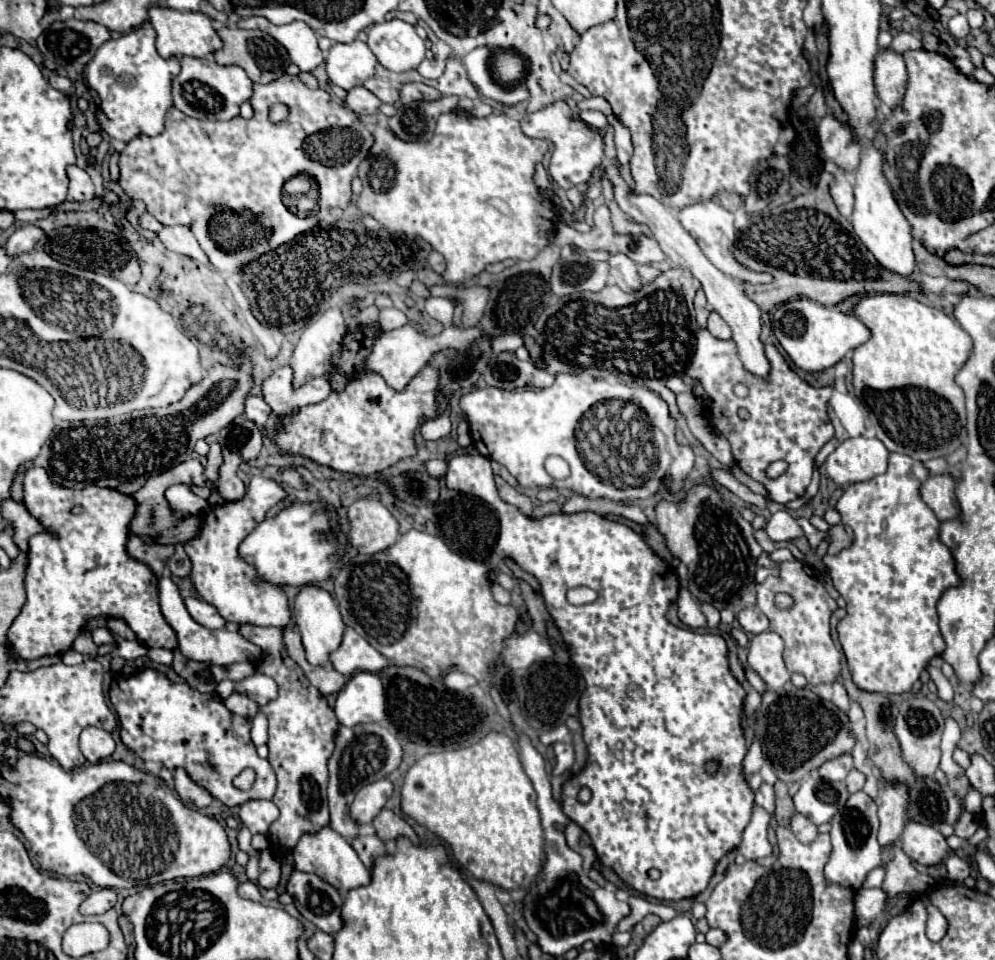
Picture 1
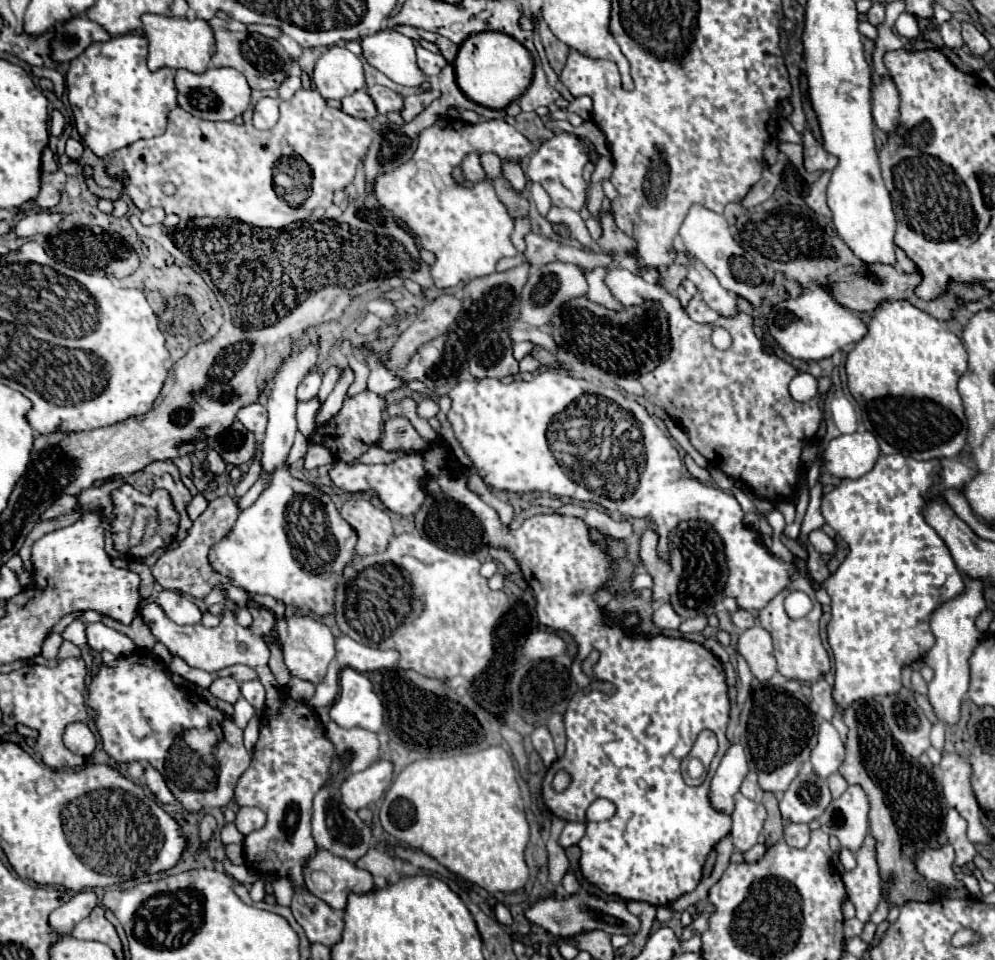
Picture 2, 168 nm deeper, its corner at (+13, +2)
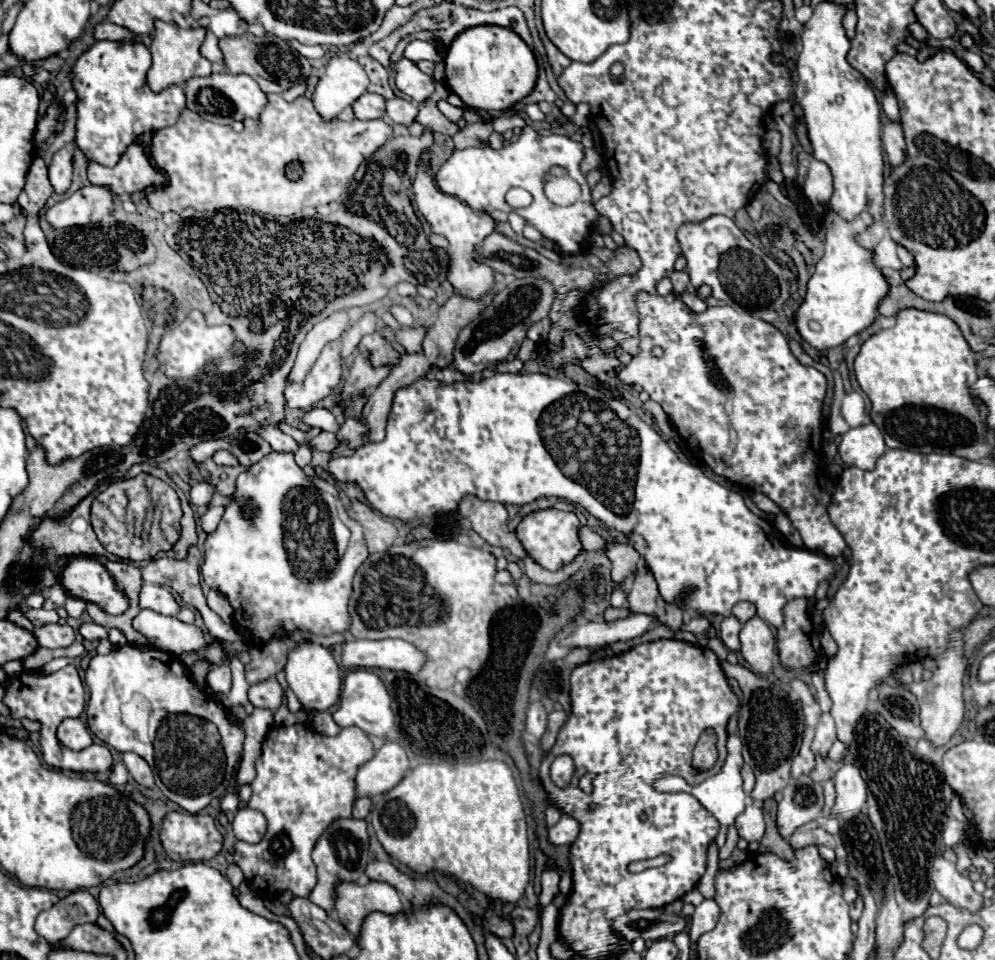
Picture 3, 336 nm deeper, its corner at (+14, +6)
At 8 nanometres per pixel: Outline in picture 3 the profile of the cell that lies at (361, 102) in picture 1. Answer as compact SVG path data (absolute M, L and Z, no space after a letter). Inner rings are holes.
M364 93L360 95L354 105L354 115L356 119L380 119L384 117L384 97L376 95L376 93Z

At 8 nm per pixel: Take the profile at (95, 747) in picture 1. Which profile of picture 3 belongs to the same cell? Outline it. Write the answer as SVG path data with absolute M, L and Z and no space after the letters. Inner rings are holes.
M64 719L58 727L58 739L72 751L80 751L92 745L92 737L80 719Z

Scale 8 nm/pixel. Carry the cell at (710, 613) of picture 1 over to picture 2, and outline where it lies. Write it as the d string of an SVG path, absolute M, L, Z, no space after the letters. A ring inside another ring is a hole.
M695 617L695 619L689 619L689 621L683 621L679 631L681 633L699 633L707 627L707 617Z

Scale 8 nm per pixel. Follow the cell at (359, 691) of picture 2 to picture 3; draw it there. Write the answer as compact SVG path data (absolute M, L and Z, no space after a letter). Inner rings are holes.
M368 669L350 671L344 677L344 687L342 687L342 693L340 693L340 703L338 703L336 711L332 713L332 717L334 717L334 721L340 727L356 725L364 733L376 735L376 737L384 737L392 729L392 725L394 725L394 713L390 709L390 695L388 695L384 683L378 679L378 675L374 675Z

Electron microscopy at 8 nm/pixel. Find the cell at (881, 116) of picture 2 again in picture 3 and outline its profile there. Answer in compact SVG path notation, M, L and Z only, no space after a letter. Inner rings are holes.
M888 121L886 125L882 125L882 143L884 143L884 151L888 153L890 165L900 165L906 157L906 145L898 121Z

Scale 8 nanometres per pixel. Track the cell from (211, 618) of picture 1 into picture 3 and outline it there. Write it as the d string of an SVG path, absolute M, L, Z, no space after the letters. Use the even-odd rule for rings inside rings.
M152 583L142 585L140 607L152 609L162 615L178 615L178 611L180 611L180 605L176 603L170 589L166 585L152 585Z

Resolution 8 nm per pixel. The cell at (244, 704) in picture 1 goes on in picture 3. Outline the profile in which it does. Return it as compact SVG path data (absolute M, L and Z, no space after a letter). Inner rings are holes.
M214 665L208 671L206 683L214 693L228 693L232 687L232 673L228 665Z

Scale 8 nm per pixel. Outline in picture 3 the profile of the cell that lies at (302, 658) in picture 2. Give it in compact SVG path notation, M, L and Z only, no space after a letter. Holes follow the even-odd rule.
M312 641L298 643L288 653L288 663L284 667L284 673L286 673L286 681L288 681L290 689L296 693L302 707L308 711L326 711L340 697L342 681L340 681L338 663L336 663L332 651L320 643L312 643Z

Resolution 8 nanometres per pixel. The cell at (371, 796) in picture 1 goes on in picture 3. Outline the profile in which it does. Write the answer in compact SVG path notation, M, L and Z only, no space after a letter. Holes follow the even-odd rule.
M384 743L356 775L356 797L372 797L390 791L408 771L406 751L398 743Z

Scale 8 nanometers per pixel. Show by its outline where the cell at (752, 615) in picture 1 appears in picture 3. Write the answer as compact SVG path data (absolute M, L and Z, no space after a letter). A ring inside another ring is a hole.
M736 603L734 609L732 609L732 615L740 621L740 623L746 623L748 619L752 619L756 615L756 607L752 603Z

